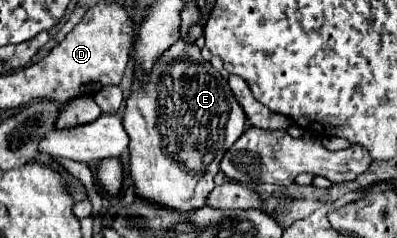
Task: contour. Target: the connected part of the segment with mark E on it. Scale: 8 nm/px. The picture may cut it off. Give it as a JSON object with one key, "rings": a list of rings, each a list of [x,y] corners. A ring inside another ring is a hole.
{"rings":[[[179,39],[159,63],[155,63],[147,85],[139,81],[139,75],[133,77],[133,95],[127,99],[123,125],[131,139],[131,183],[135,197],[171,211],[191,213],[205,207],[205,201],[215,187],[213,177],[217,173],[217,157],[243,135],[245,113],[221,73],[201,57],[201,49],[195,43]]]}

